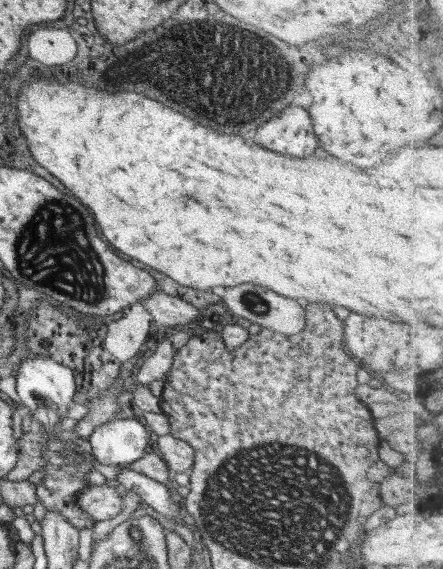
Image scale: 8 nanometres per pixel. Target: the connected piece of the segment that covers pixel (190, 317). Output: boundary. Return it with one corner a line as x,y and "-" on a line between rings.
156,291
148,298
140,299
139,304
149,313
153,322
161,325
161,330
178,325
186,328
196,322
196,309
176,296
170,297
168,292

